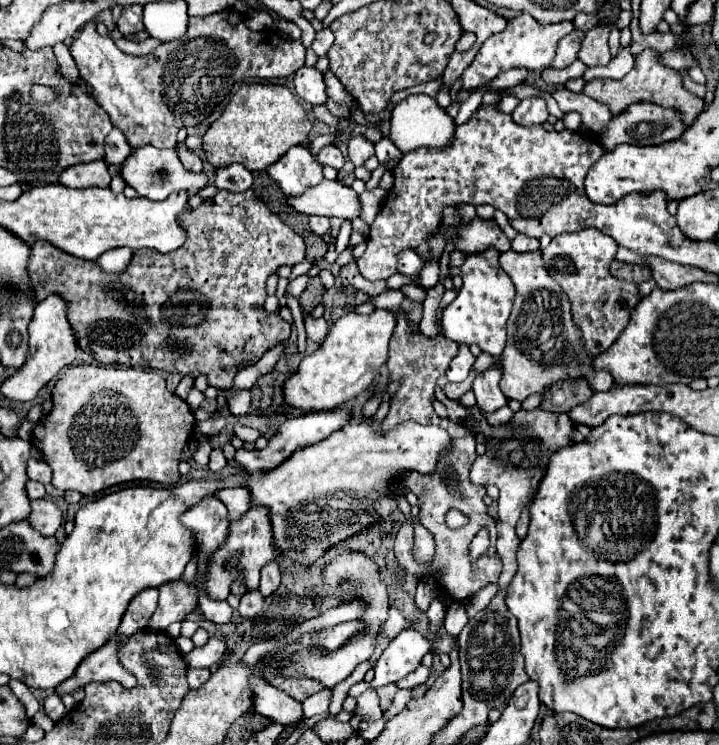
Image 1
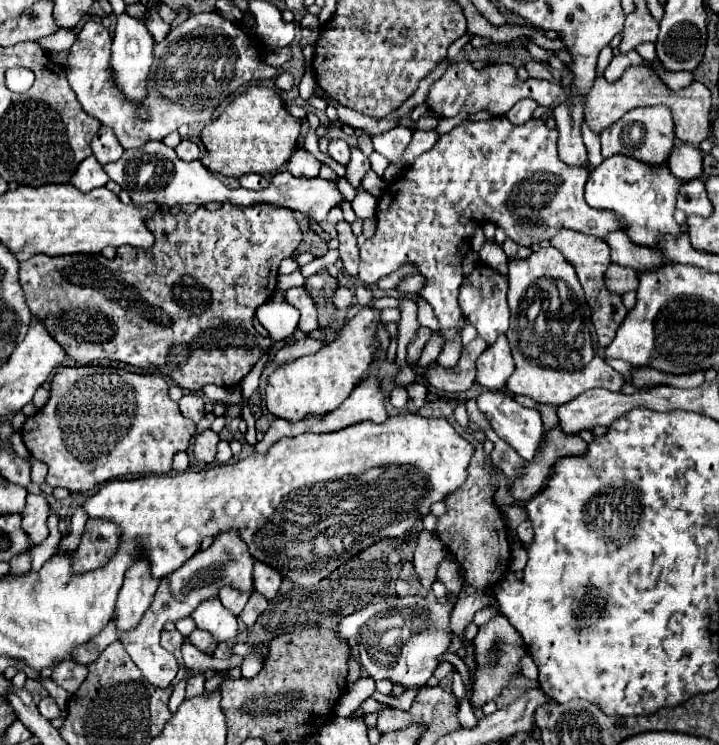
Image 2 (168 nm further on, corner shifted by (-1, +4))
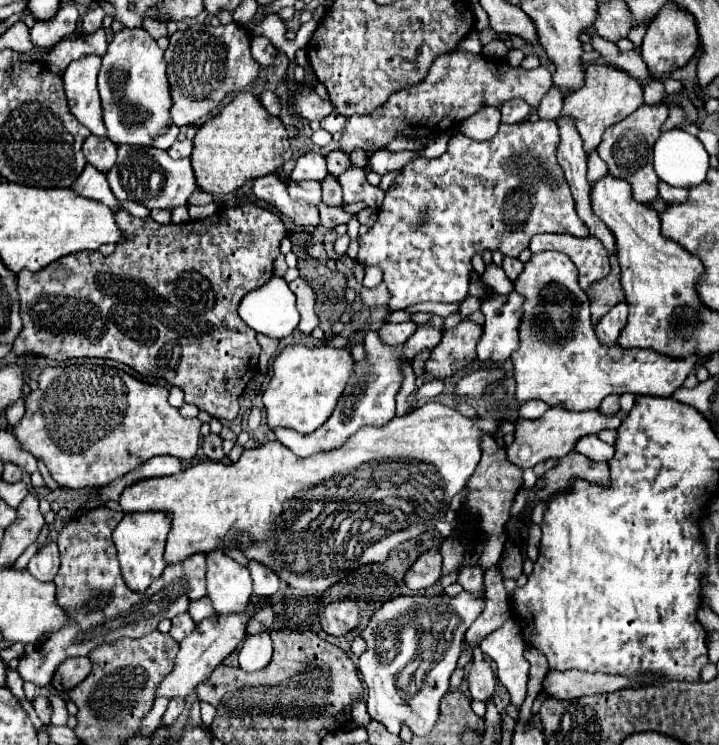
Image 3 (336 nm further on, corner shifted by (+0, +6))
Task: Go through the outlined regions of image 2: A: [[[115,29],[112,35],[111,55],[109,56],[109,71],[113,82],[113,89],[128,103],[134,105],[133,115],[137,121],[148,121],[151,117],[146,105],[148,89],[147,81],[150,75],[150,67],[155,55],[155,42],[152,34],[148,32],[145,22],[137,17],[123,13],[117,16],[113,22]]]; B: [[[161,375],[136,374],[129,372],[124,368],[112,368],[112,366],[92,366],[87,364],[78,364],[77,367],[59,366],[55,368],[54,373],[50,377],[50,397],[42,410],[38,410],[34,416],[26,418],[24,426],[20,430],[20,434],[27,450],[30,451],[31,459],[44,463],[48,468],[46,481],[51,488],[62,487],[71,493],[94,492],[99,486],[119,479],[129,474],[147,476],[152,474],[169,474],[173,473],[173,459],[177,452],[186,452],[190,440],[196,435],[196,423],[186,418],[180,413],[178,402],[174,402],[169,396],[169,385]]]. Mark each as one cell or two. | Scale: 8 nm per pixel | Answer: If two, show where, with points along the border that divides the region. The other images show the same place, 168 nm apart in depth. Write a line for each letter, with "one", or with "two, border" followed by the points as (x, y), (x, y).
A: one
B: one

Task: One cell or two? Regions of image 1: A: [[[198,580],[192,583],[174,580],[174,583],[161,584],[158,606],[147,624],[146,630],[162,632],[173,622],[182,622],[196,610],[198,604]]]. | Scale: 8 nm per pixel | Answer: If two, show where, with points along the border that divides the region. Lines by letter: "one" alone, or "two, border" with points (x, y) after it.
A: one

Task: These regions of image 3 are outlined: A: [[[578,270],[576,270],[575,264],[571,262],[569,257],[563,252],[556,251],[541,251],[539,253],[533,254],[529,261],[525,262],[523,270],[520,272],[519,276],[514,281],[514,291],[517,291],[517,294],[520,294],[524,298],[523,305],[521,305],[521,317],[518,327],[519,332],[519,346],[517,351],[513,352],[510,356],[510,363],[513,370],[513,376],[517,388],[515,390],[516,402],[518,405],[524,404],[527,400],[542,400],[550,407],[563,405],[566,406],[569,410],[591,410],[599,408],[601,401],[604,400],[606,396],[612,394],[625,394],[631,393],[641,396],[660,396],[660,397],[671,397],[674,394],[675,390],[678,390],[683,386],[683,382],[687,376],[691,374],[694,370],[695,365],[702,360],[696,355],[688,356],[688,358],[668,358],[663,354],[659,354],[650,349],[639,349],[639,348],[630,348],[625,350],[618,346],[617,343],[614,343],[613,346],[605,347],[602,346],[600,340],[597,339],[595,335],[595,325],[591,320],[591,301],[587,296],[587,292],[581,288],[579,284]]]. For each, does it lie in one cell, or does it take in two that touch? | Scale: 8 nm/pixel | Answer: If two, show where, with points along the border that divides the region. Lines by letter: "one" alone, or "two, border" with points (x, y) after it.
A: one

